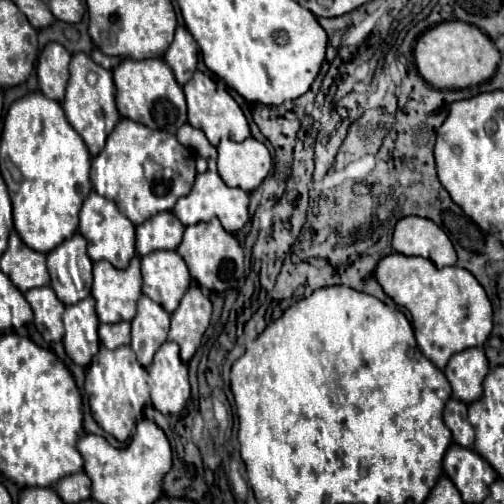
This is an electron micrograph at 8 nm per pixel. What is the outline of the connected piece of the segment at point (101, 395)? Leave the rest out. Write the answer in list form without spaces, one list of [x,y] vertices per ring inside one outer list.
[[[101,347],[91,361],[91,367],[87,367],[85,391],[87,391],[89,407],[93,411],[93,419],[97,421],[97,425],[107,435],[125,443],[135,431],[135,423],[143,415],[143,407],[149,403],[147,371],[137,363],[131,347],[117,347],[113,351],[109,351],[107,347]]]

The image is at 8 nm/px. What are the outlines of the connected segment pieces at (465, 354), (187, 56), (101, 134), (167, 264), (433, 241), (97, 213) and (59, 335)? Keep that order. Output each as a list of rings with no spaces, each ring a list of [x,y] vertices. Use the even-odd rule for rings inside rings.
[[[473,347],[453,355],[443,373],[453,387],[453,399],[469,405],[483,397],[483,379],[489,373],[489,365],[483,349]]]
[[[177,27],[175,39],[165,51],[165,63],[171,67],[177,83],[183,87],[197,69],[197,41],[185,27]]]
[[[75,53],[73,55],[69,73],[71,73],[71,79],[69,79],[65,101],[63,101],[65,117],[73,125],[73,129],[81,135],[81,139],[85,141],[89,153],[95,157],[105,147],[107,135],[113,131],[113,127],[119,121],[119,111],[115,107],[115,85],[113,85],[113,77],[111,77],[111,71],[103,69],[101,65],[97,65],[85,53]]]
[[[155,251],[141,257],[141,271],[143,295],[159,303],[167,313],[173,313],[191,283],[181,255],[177,251]]]
[[[405,217],[397,223],[393,233],[393,249],[407,257],[425,257],[439,269],[457,263],[455,249],[445,231],[423,217]]]
[[[91,191],[79,213],[79,233],[87,239],[87,255],[91,261],[109,261],[115,269],[127,269],[135,253],[135,225],[119,211],[115,201],[101,197],[97,191]]]
[[[35,287],[25,293],[27,303],[35,313],[35,327],[43,335],[47,343],[55,343],[63,339],[63,321],[61,315],[65,305],[59,303],[55,291],[51,287]]]

